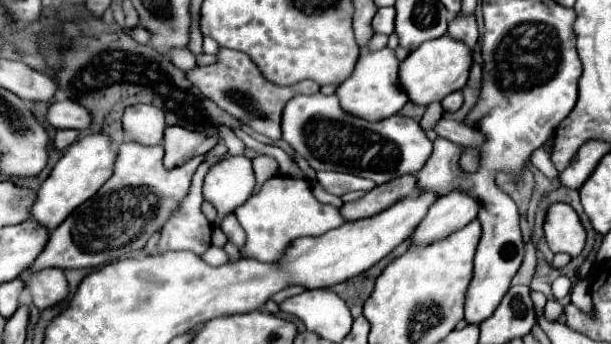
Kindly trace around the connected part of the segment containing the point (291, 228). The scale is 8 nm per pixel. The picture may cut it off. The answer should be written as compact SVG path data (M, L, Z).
M281 174L269 178L255 196L235 208L235 216L247 234L241 256L261 262L279 260L281 252L289 246L289 242L299 236L321 236L345 222L335 206L323 204L313 196L307 180Z

